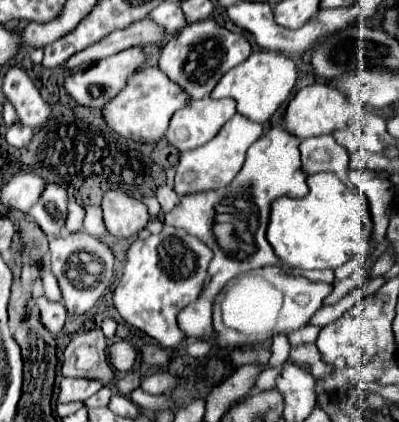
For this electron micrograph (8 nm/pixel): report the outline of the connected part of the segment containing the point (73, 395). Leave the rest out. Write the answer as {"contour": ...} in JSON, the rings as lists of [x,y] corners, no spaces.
{"contour":[[[63,379],[59,385],[59,403],[69,403],[69,401],[85,401],[93,393],[103,389],[101,381],[91,381],[91,379]]]}

